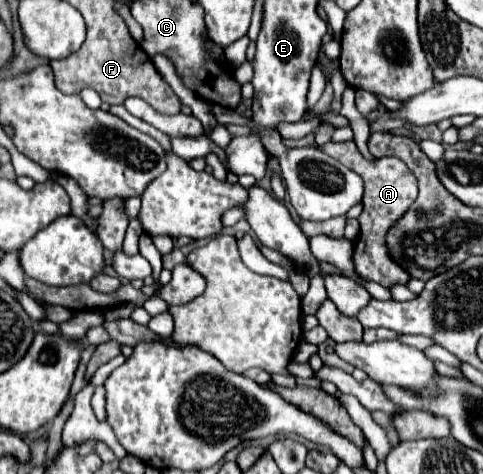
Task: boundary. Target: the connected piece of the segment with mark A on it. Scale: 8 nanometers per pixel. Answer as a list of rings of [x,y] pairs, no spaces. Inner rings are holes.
[[[327,142],[321,150],[327,152],[329,156],[333,156],[335,160],[339,160],[343,166],[357,172],[365,182],[363,212],[357,218],[361,228],[359,228],[359,238],[353,246],[355,272],[363,280],[377,282],[385,288],[391,288],[395,284],[407,284],[411,276],[407,276],[407,272],[403,272],[403,268],[399,268],[399,264],[395,264],[395,260],[391,260],[391,256],[387,252],[385,236],[391,230],[391,226],[395,226],[395,222],[415,202],[415,198],[417,198],[417,180],[415,180],[415,176],[411,174],[411,170],[399,158],[379,158],[379,160],[363,158],[361,152],[357,150],[355,142],[343,142],[343,144]]]

